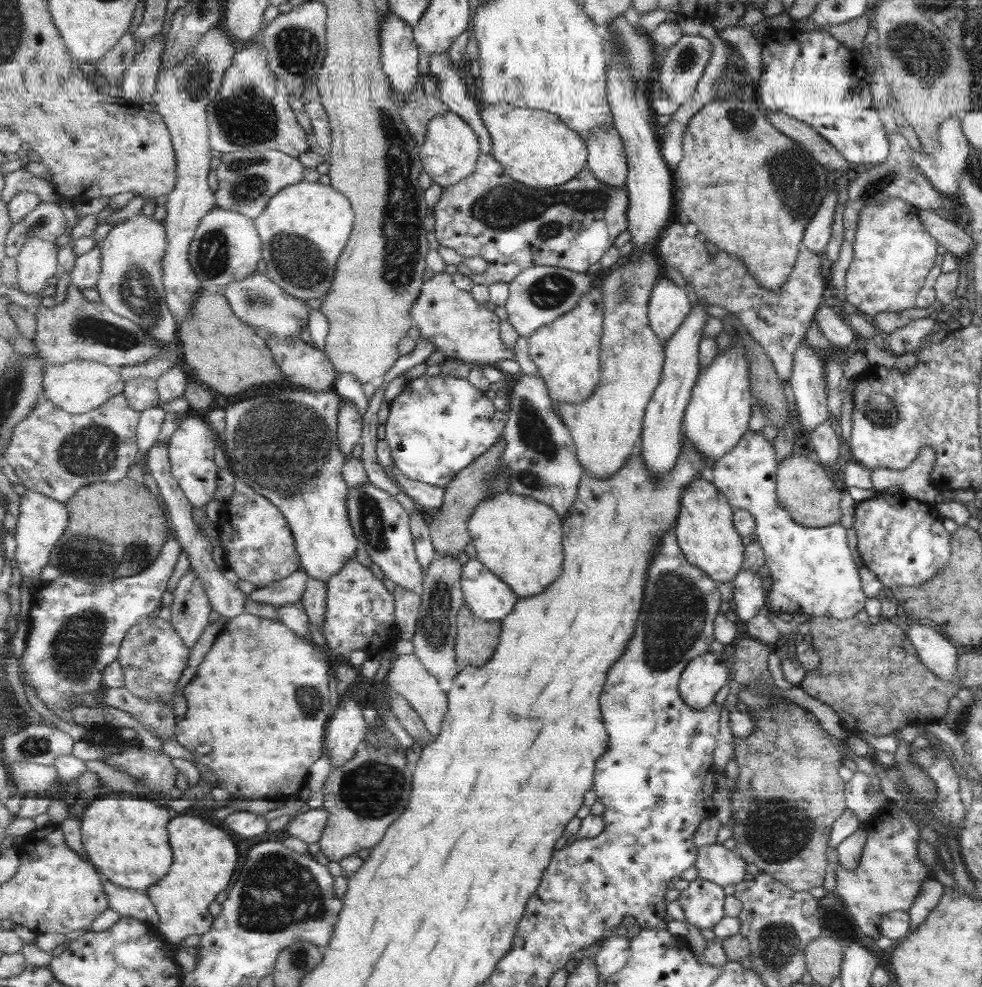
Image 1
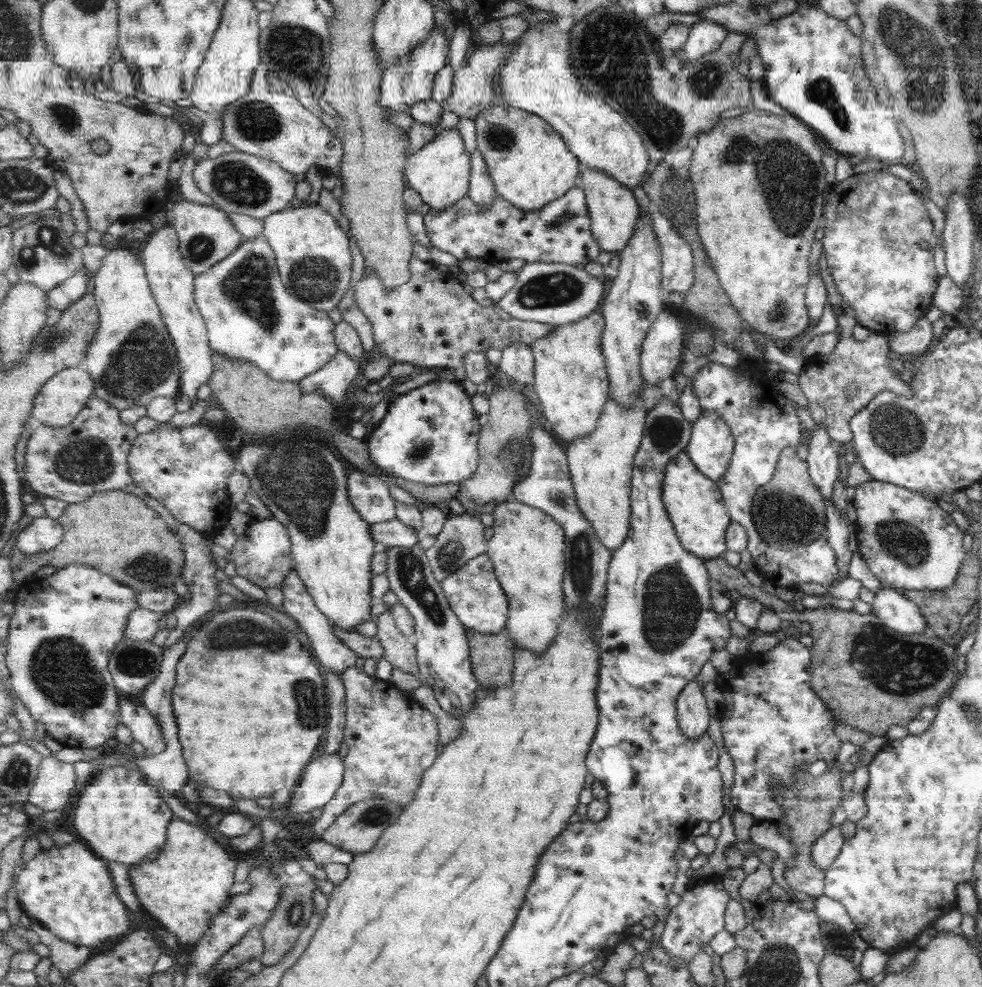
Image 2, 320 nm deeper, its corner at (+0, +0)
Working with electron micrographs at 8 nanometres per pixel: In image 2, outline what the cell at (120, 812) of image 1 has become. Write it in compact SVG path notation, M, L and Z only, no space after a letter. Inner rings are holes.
M123 766L104 767L90 780L89 785L78 792L75 809L77 837L96 851L106 862L122 862L128 866L156 859L168 841L168 826L175 820L169 804L161 798L154 785L143 782L143 774Z

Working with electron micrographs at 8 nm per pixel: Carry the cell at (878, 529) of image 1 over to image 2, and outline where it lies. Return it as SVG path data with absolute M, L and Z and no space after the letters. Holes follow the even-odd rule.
M869 480L855 487L855 496L850 501L857 513L854 522L856 545L861 559L881 585L894 590L941 590L953 584L961 561L965 559L962 548L962 530L952 522L949 513L919 494L903 487Z

